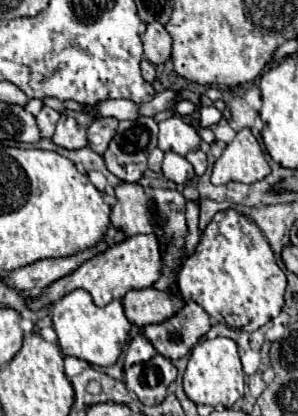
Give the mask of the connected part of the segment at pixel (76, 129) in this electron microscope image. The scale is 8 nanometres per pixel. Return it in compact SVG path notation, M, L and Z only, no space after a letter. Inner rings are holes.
M62 114L58 120L58 126L56 126L56 132L52 136L52 142L62 148L68 148L68 150L84 148L88 144L86 142L86 128L80 126L74 118Z

